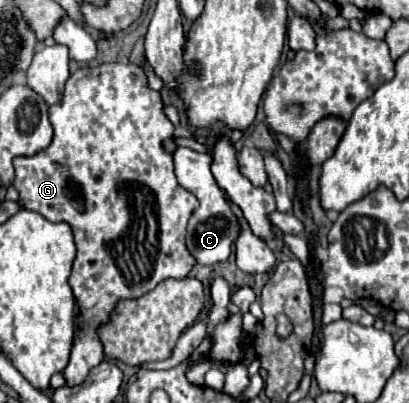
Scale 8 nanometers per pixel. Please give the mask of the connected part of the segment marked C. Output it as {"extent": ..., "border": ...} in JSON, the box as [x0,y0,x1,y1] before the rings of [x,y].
{"extent":[175,147,241,265],"border":[[[177,147],[175,155],[175,173],[179,179],[179,185],[185,187],[187,191],[191,191],[197,201],[199,207],[195,209],[195,213],[189,219],[189,227],[187,227],[187,249],[189,253],[195,257],[195,261],[199,265],[213,265],[219,261],[227,261],[231,255],[231,247],[235,245],[241,225],[237,221],[237,217],[233,215],[227,199],[223,197],[223,191],[219,189],[219,185],[215,185],[215,179],[211,175],[211,163],[213,157],[209,153],[197,153],[193,149],[185,149],[185,147]]]}

